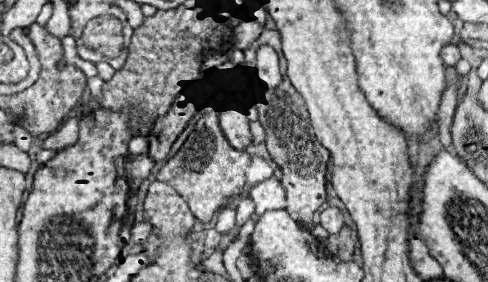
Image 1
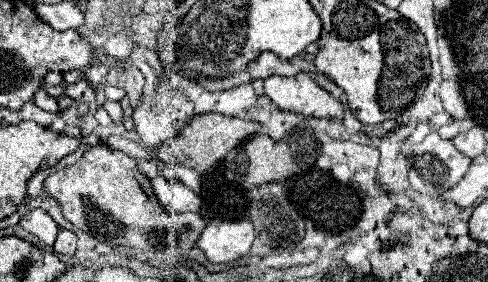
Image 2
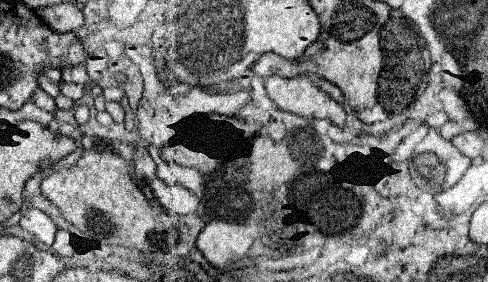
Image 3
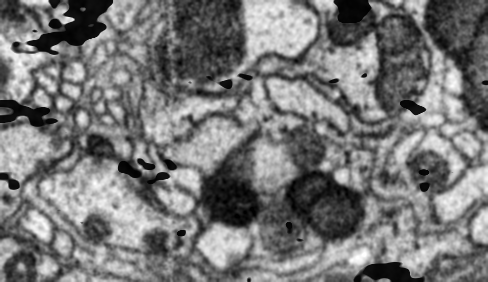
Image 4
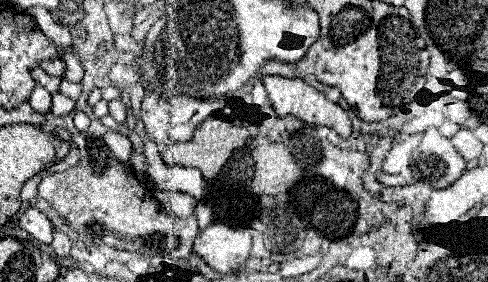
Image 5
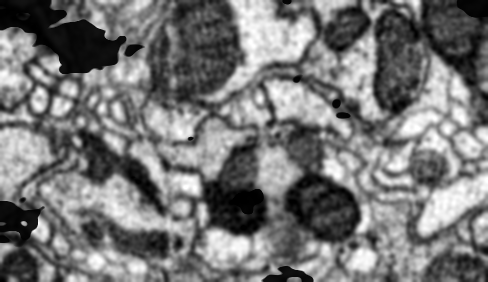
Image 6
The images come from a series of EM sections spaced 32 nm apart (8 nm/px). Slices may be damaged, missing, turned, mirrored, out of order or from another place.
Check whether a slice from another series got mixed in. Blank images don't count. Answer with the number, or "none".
1

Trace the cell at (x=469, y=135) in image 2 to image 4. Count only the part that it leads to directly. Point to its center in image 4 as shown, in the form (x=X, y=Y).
(x=468, y=144)

